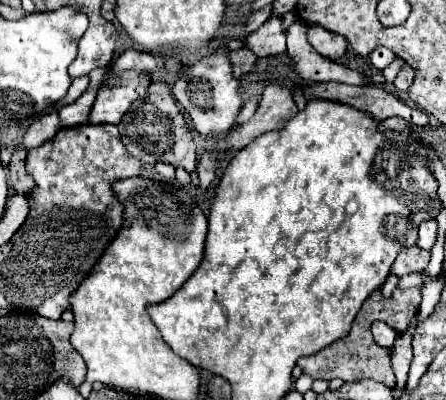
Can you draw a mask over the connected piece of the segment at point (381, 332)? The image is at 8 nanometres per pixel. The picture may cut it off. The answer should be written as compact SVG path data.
M373 322L373 338L379 346L391 348L397 338L397 332L393 328L389 328L385 322Z

